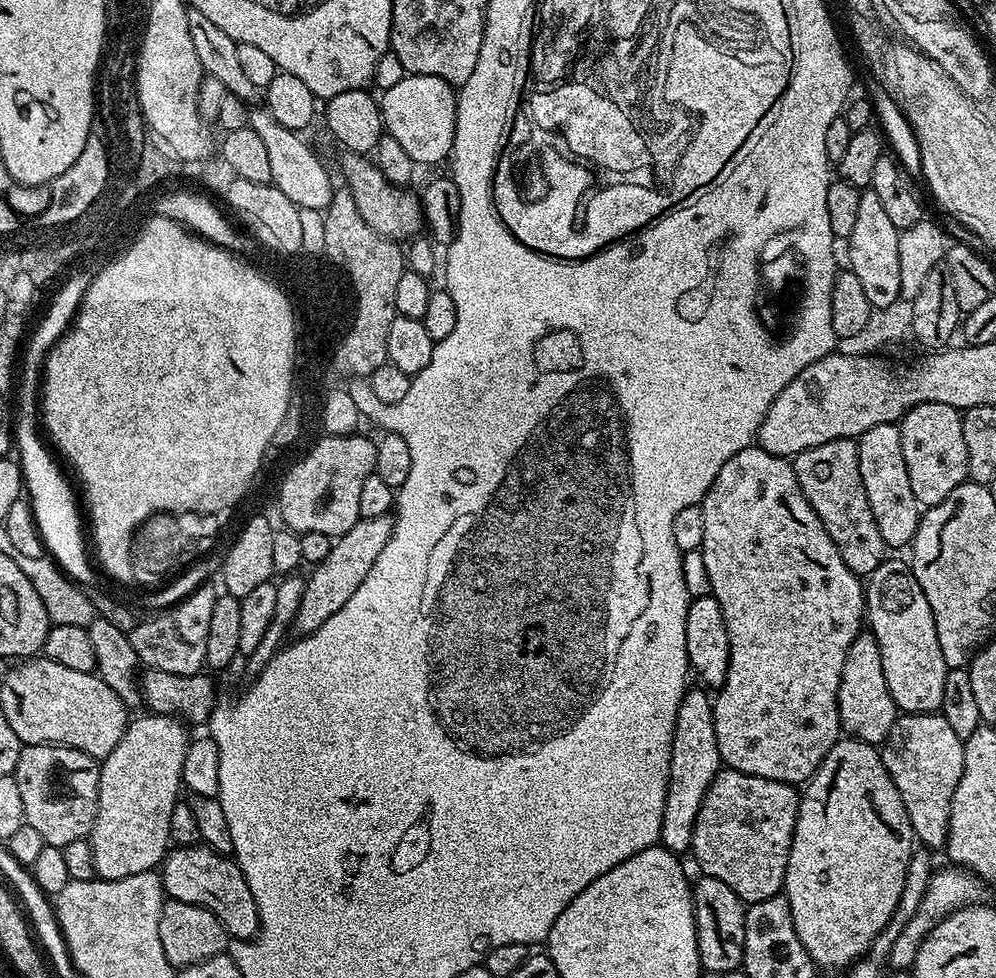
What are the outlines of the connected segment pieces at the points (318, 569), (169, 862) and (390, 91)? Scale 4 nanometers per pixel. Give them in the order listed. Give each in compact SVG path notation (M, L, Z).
M391 515L382 518L366 518L359 520L346 534L335 537L332 549L324 561L311 569L312 577L307 577L304 583L304 593L298 605L297 616L293 618L291 631L297 637L308 636L326 622L326 618L334 618L346 602L366 582L366 574L370 574L370 566L378 562L378 554L386 550L386 542L392 537L394 520Z
M203 842L176 846L165 856L158 875L164 883L164 894L168 900L186 902L210 910L218 918L218 922L222 922L233 941L253 939L259 932L260 919L254 894L250 894L250 886L246 886L246 878L232 856L223 856Z
M405 74L402 82L383 89L378 103L387 135L398 141L414 165L436 164L451 157L456 129L456 97L453 85L433 76Z

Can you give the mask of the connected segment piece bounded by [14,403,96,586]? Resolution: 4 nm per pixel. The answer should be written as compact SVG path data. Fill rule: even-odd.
M28 403L17 404L14 418L15 414L17 420L16 428L14 424L14 444L16 440L18 463L24 476L27 497L32 502L40 536L44 540L44 547L65 575L82 586L89 586L88 584L93 582L96 574L84 550L86 536L85 533L84 536L82 534L76 500L59 466L38 436L38 430L40 431L38 406Z

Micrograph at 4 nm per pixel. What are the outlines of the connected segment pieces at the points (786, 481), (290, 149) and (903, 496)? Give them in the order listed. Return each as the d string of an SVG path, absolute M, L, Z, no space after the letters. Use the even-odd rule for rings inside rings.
M759 446L744 448L734 458L725 461L707 485L702 503L702 546L700 552L705 559L706 574L709 575L711 596L722 606L722 618L726 622L726 634L730 638L730 666L726 682L714 696L712 713L714 714L714 734L718 734L718 754L727 767L742 774L758 778L770 778L774 782L786 782L793 786L803 785L824 760L824 756L841 739L840 711L838 710L838 686L840 671L848 657L848 648L856 640L866 620L866 588L861 577L856 576L842 562L838 546L826 534L826 526L814 514L814 510L802 494L791 463L785 457L775 456Z
M256 106L249 111L248 127L265 143L266 154L269 155L271 183L303 211L325 210L332 201L334 185L321 160L302 140L304 138L299 133L282 126L264 106Z
M883 424L866 430L858 438L858 470L862 474L862 486L866 486L866 498L878 522L878 534L882 534L889 549L911 545L920 525L922 506L910 490L910 478L906 475L906 461L902 458L902 434L896 424Z

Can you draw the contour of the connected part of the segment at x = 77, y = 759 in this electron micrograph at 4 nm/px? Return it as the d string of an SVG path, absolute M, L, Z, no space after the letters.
M26 744L21 747L14 775L22 798L24 822L42 834L45 844L65 848L70 842L91 837L100 793L97 757L61 744Z

